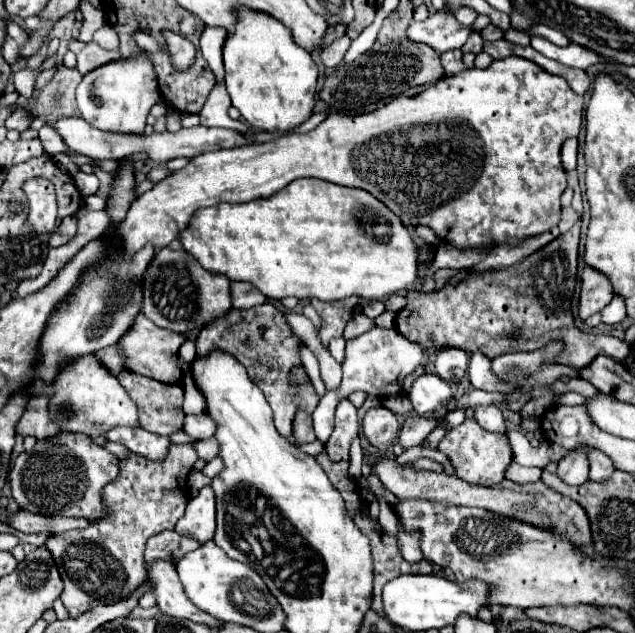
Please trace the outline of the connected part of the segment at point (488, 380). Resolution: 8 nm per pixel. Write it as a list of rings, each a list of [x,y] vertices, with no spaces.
[[[481,353],[481,355],[473,355],[469,361],[469,381],[475,389],[485,389],[485,391],[513,391],[515,387],[503,387],[503,383],[499,383],[499,379],[495,379],[495,375],[491,375],[489,369],[489,359]]]

